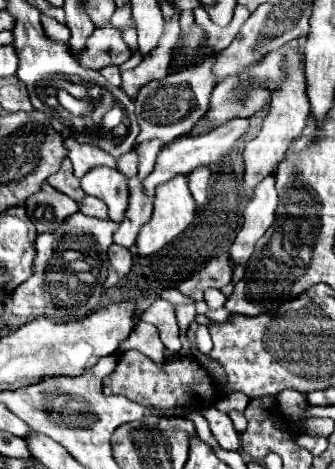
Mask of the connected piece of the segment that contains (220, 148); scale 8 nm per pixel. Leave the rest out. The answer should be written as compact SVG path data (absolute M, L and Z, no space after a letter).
M234 119L234 121L230 121L230 123L220 125L218 129L212 129L212 131L208 131L208 133L202 133L202 135L198 135L198 137L182 137L182 139L170 143L168 147L164 147L164 149L158 153L154 171L152 171L152 173L144 179L144 183L142 183L146 195L152 197L156 185L160 185L160 183L166 183L166 181L174 179L174 177L178 177L178 175L190 175L196 167L208 167L208 165L218 163L218 161L234 147L234 143L236 143L242 135L246 135L248 127L250 127L250 119Z

